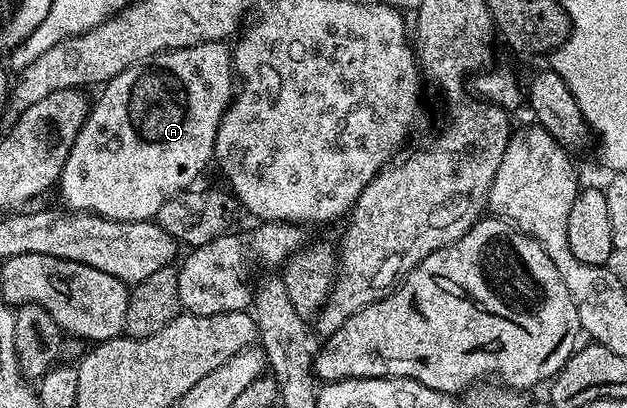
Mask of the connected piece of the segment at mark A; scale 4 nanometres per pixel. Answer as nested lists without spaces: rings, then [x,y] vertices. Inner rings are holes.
[[[225,41],[205,42],[179,50],[167,50],[165,54],[158,54],[154,58],[147,58],[144,62],[137,62],[134,66],[124,68],[124,72],[117,74],[110,82],[101,87],[98,99],[93,99],[90,114],[86,123],[80,128],[72,148],[68,152],[68,160],[64,160],[62,174],[58,177],[56,190],[62,193],[61,205],[70,212],[84,214],[99,214],[108,220],[120,220],[121,222],[149,222],[157,219],[160,212],[160,204],[172,196],[176,196],[182,190],[189,190],[194,182],[202,174],[206,165],[211,165],[214,158],[214,145],[216,144],[216,132],[220,128],[222,118],[236,93],[236,75],[232,61],[232,50]]]

